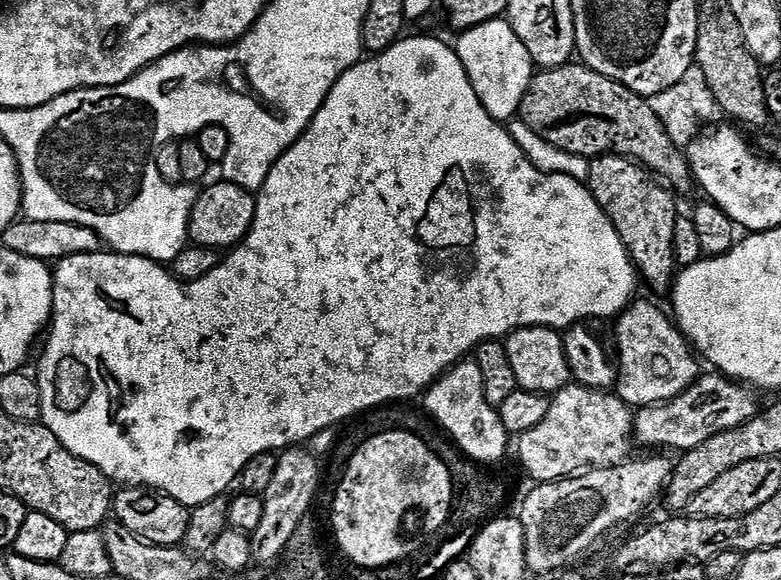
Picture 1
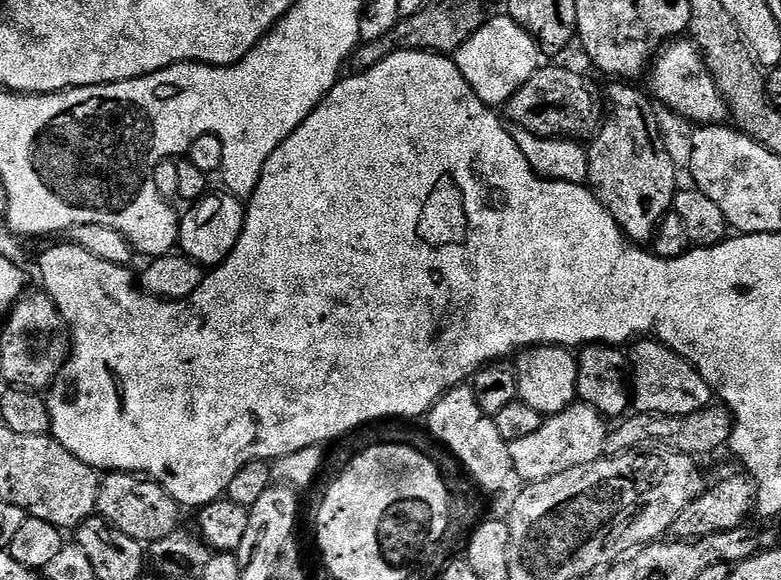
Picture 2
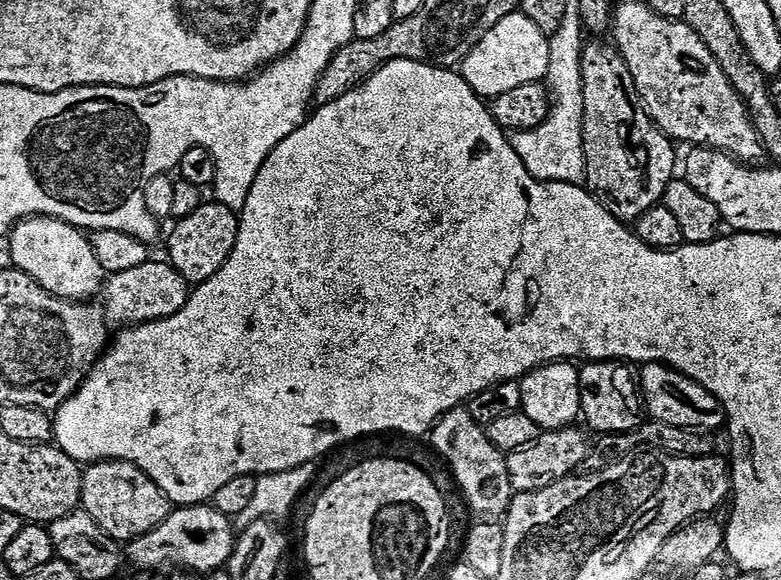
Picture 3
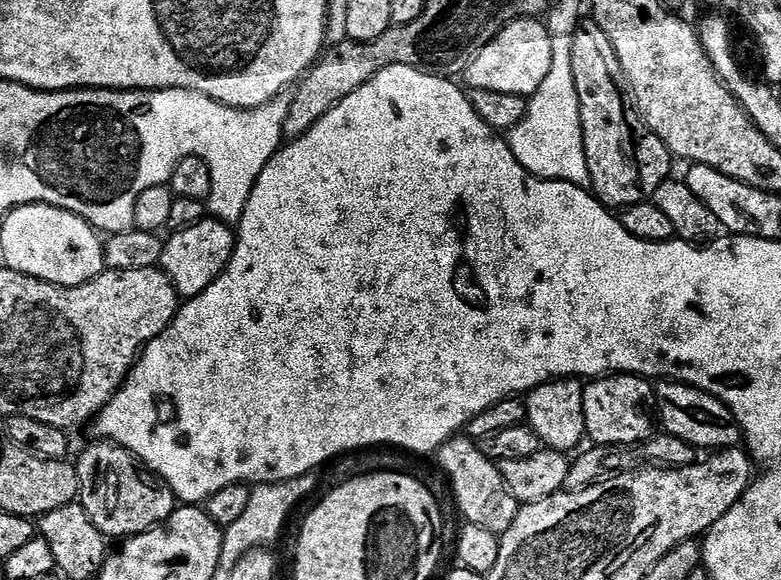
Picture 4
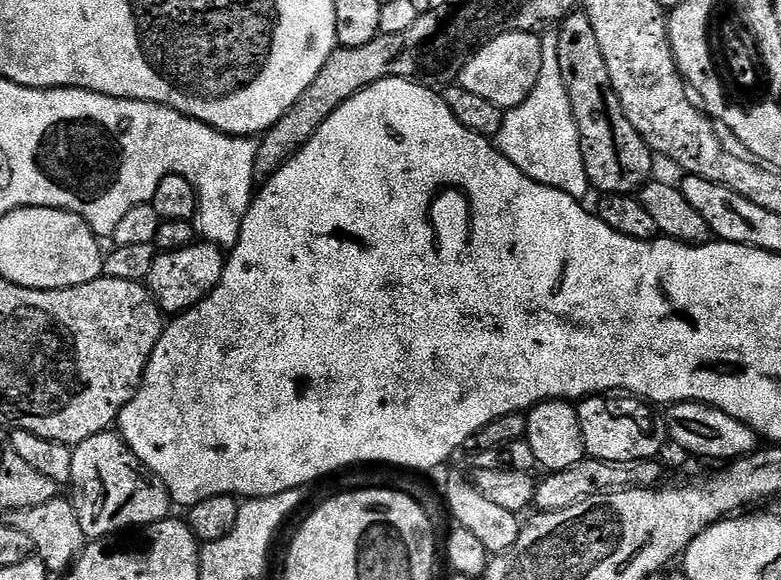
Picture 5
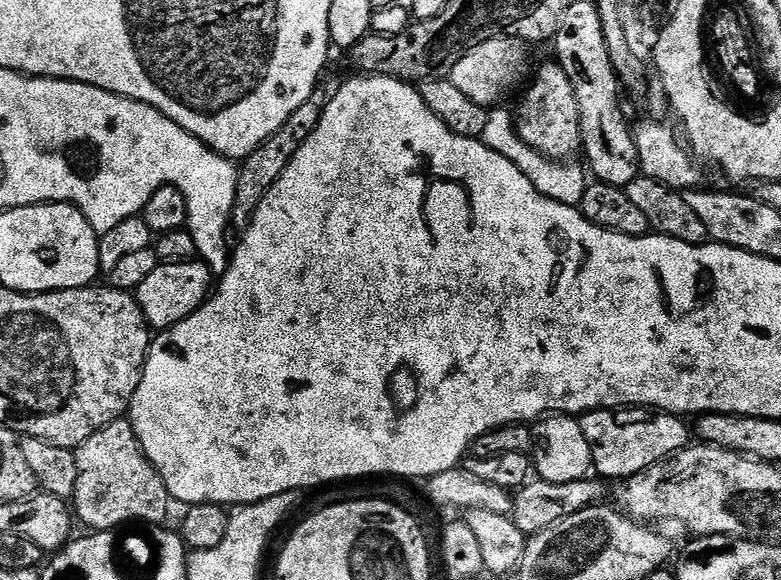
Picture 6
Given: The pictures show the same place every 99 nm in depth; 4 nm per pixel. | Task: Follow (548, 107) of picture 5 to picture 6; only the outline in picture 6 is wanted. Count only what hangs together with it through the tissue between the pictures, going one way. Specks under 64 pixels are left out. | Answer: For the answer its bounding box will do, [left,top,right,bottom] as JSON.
[482,106,586,206]

